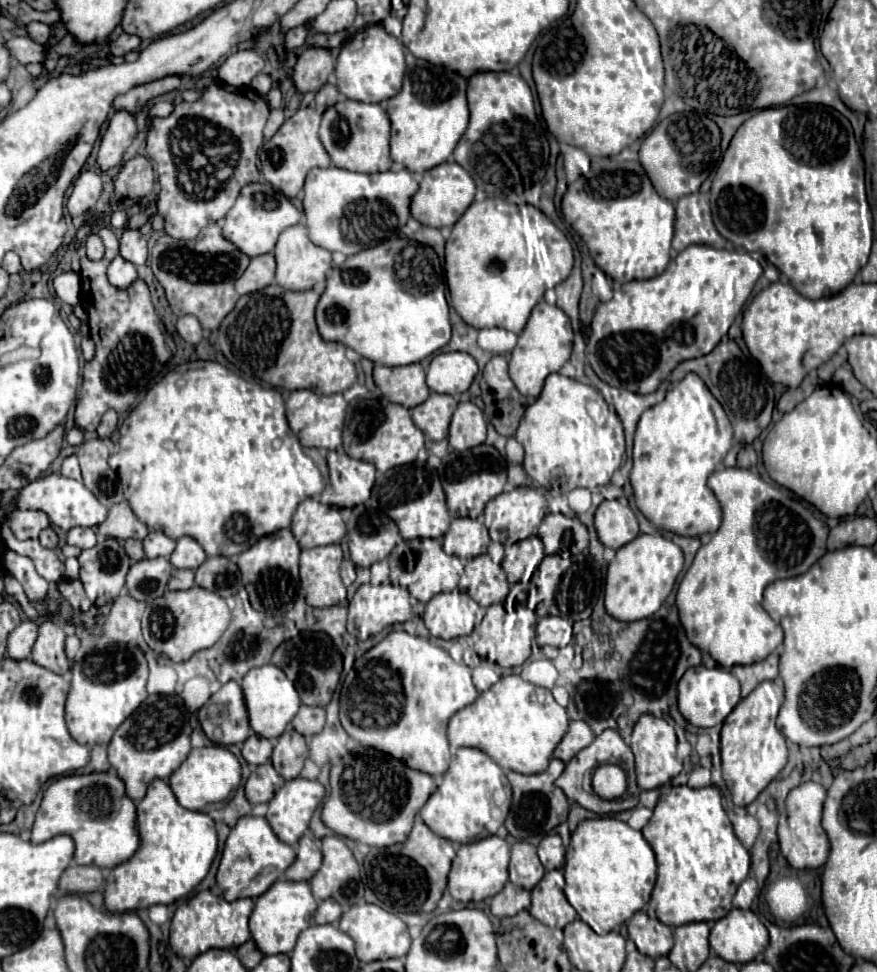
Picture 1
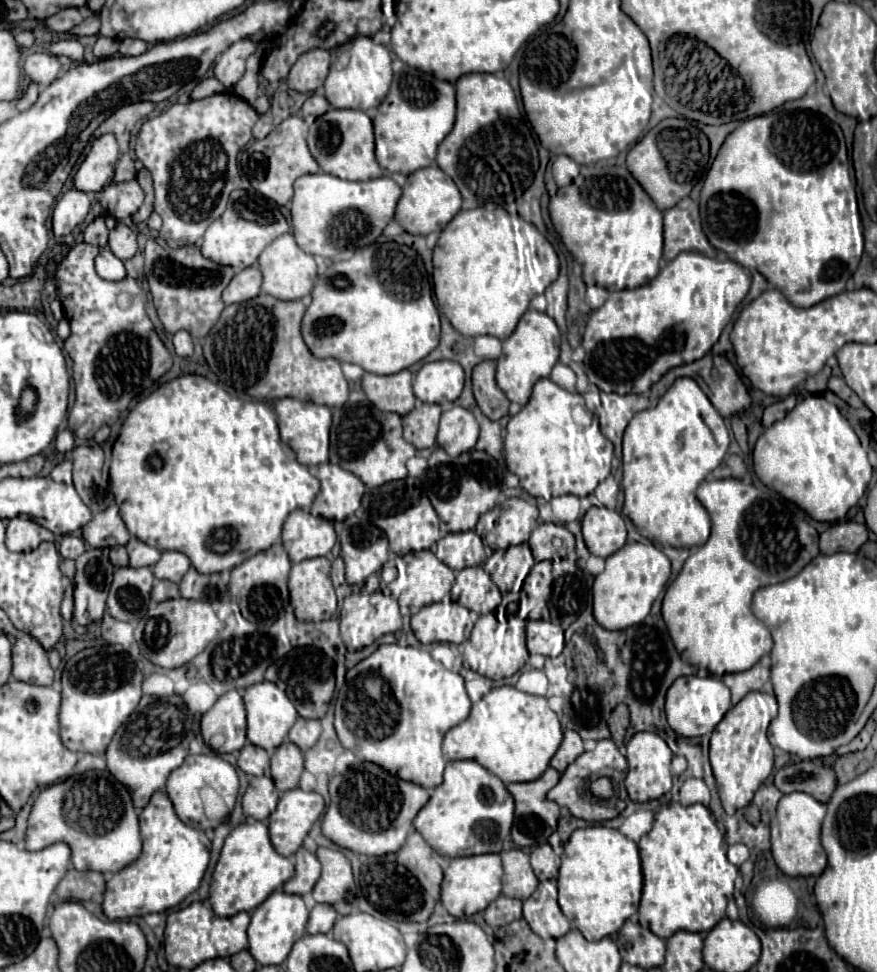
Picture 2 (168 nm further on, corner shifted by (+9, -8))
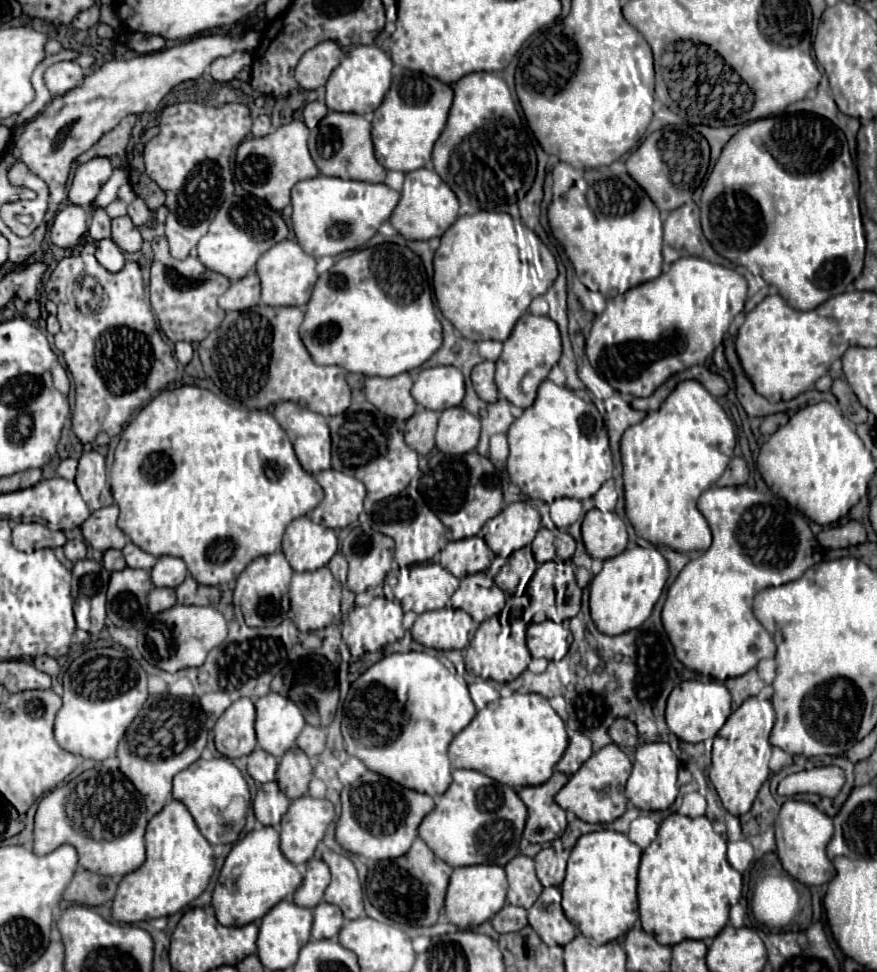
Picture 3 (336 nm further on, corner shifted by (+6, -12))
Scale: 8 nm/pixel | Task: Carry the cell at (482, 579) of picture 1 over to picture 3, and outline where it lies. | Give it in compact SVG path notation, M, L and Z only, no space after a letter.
M470 574L462 578L460 588L454 592L452 606L468 612L472 620L480 624L504 608L504 592L488 574Z

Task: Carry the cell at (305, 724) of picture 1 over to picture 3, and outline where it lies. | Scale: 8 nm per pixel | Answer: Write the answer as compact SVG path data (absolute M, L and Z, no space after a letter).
M306 726L302 730L302 734L298 736L298 748L302 748L306 752L306 756L318 756L324 750L326 744L326 728L318 728L318 726Z

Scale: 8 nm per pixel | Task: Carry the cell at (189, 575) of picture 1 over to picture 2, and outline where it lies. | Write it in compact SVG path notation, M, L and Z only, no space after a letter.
M157 580L155 588L151 590L151 598L155 602L163 602L163 600L171 600L171 598L179 598L179 586L175 582L169 580Z

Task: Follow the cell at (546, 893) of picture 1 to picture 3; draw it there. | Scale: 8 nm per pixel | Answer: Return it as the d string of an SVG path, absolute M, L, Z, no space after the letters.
M544 888L540 898L528 910L528 924L548 946L566 946L578 936L578 928L568 922L560 906L560 888Z

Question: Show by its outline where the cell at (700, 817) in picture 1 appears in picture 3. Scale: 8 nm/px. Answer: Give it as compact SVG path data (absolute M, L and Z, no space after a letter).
M680 814L668 816L658 830L658 838L644 850L638 870L638 912L642 929L664 946L682 940L714 938L728 924L728 910L742 897L742 874L726 860L726 840L712 830L706 816L688 818Z

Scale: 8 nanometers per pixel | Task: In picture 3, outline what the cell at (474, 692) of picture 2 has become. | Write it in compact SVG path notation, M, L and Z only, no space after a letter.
M426 652L388 654L370 666L356 682L352 682L350 692L344 700L342 736L346 752L362 760L372 772L378 772L402 784L404 788L436 796L444 794L452 782L448 744L460 730L470 724L474 714L476 708L464 678L450 674L436 656L430 656Z

